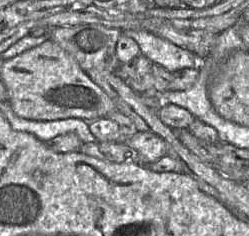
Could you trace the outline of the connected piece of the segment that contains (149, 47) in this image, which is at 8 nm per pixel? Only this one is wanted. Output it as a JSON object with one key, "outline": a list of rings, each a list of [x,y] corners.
{"outline":[[[143,29],[124,30],[121,36],[136,40],[140,54],[153,63],[164,66],[169,72],[199,66],[199,58],[192,52]]]}

